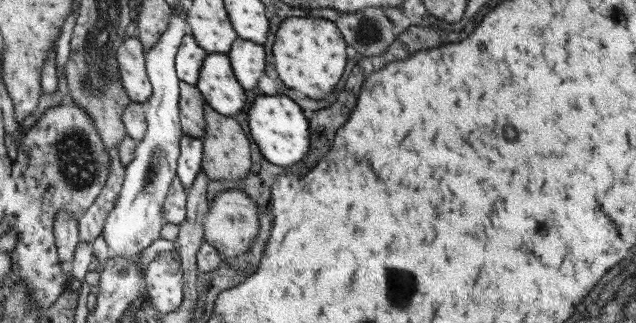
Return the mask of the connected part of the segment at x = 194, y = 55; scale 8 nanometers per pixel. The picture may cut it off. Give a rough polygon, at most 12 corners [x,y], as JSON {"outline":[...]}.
{"outline":[[191,33],[174,62],[178,79],[197,86],[208,52]]}

